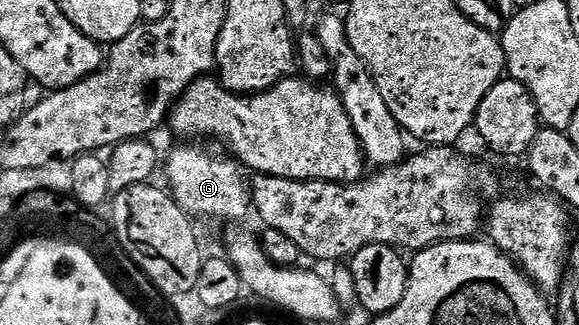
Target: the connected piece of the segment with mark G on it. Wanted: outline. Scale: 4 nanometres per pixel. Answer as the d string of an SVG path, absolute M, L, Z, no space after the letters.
M180 145L168 155L168 183L176 204L193 220L213 219L216 223L236 223L250 215L250 183L239 163L227 154L215 155L204 145Z

